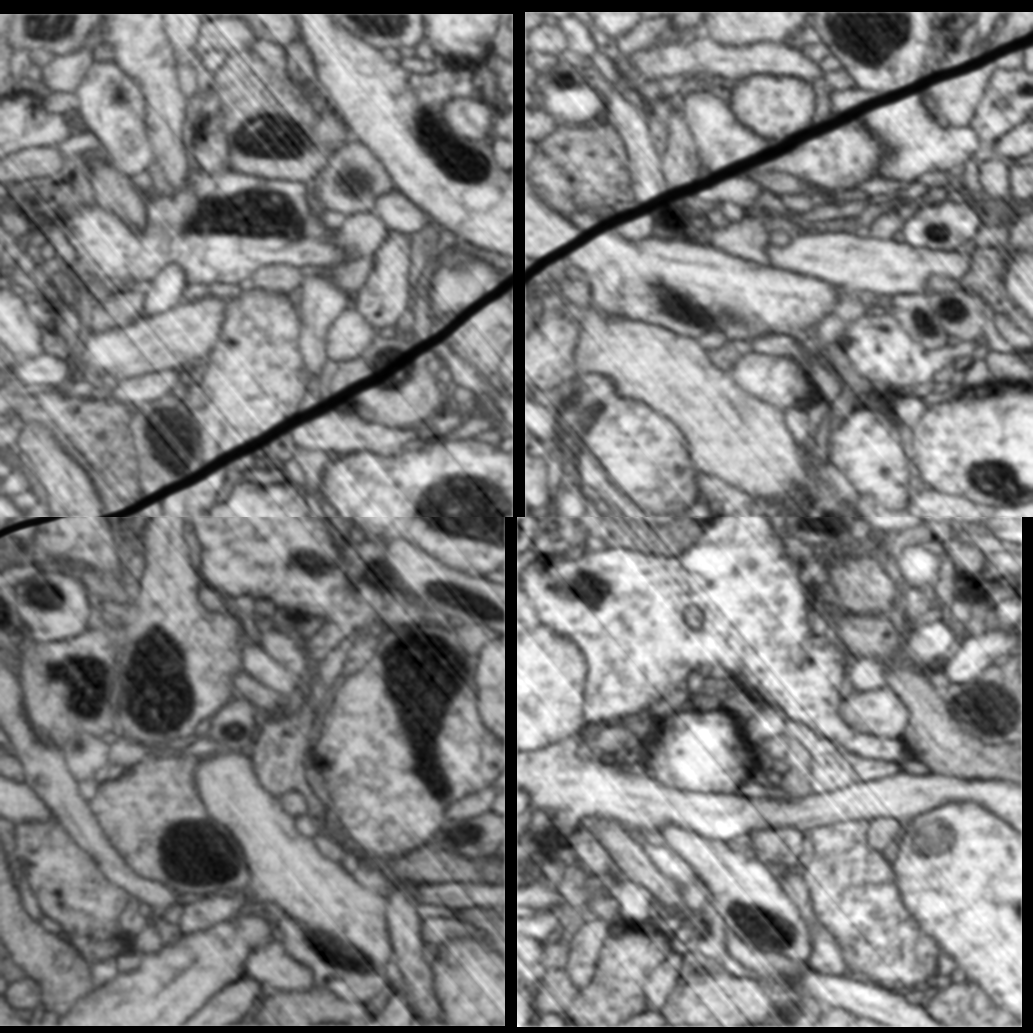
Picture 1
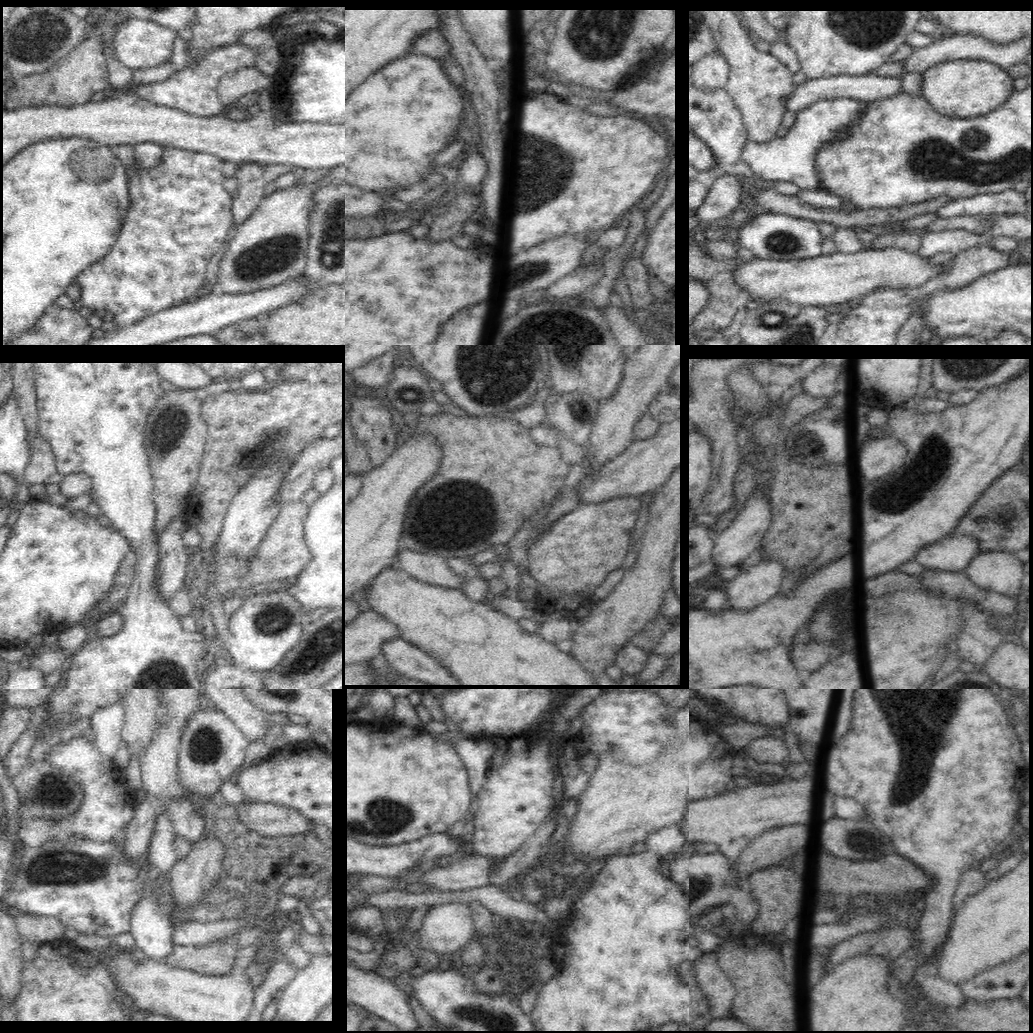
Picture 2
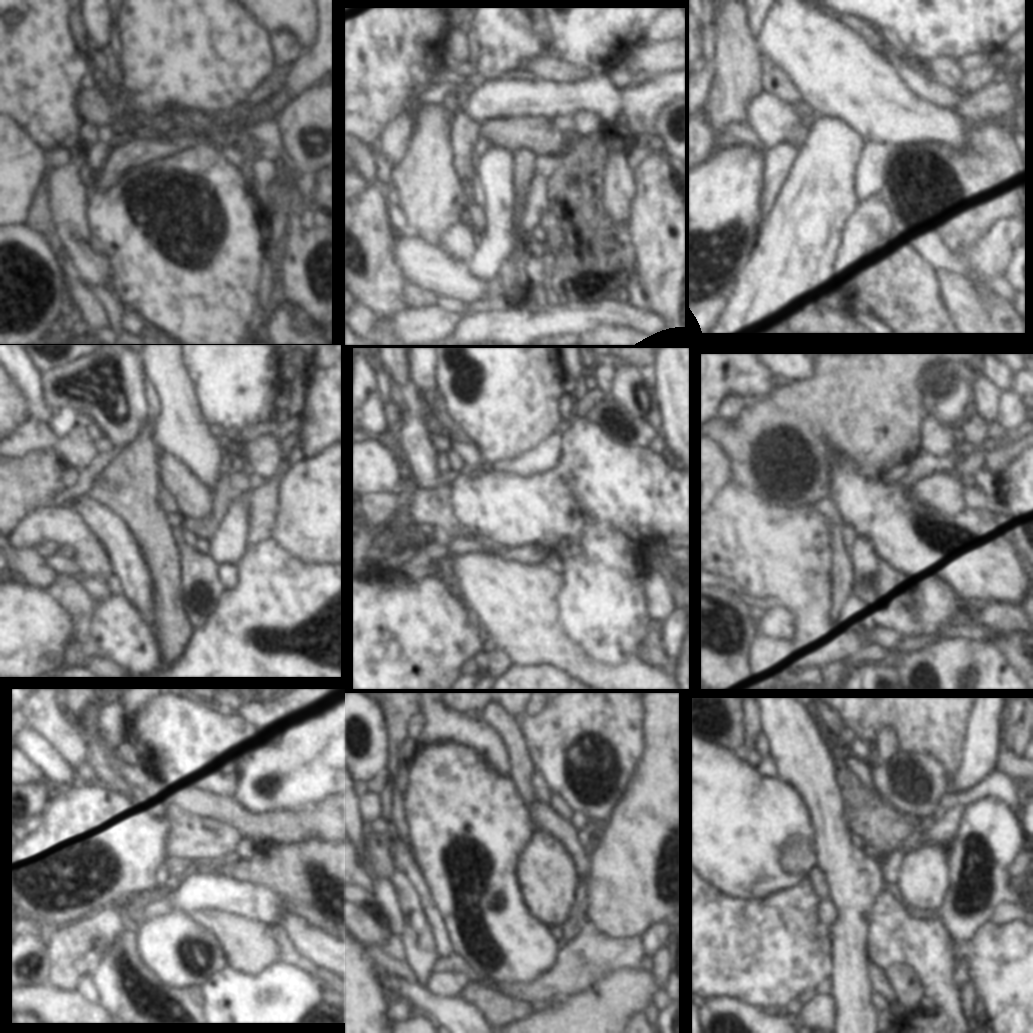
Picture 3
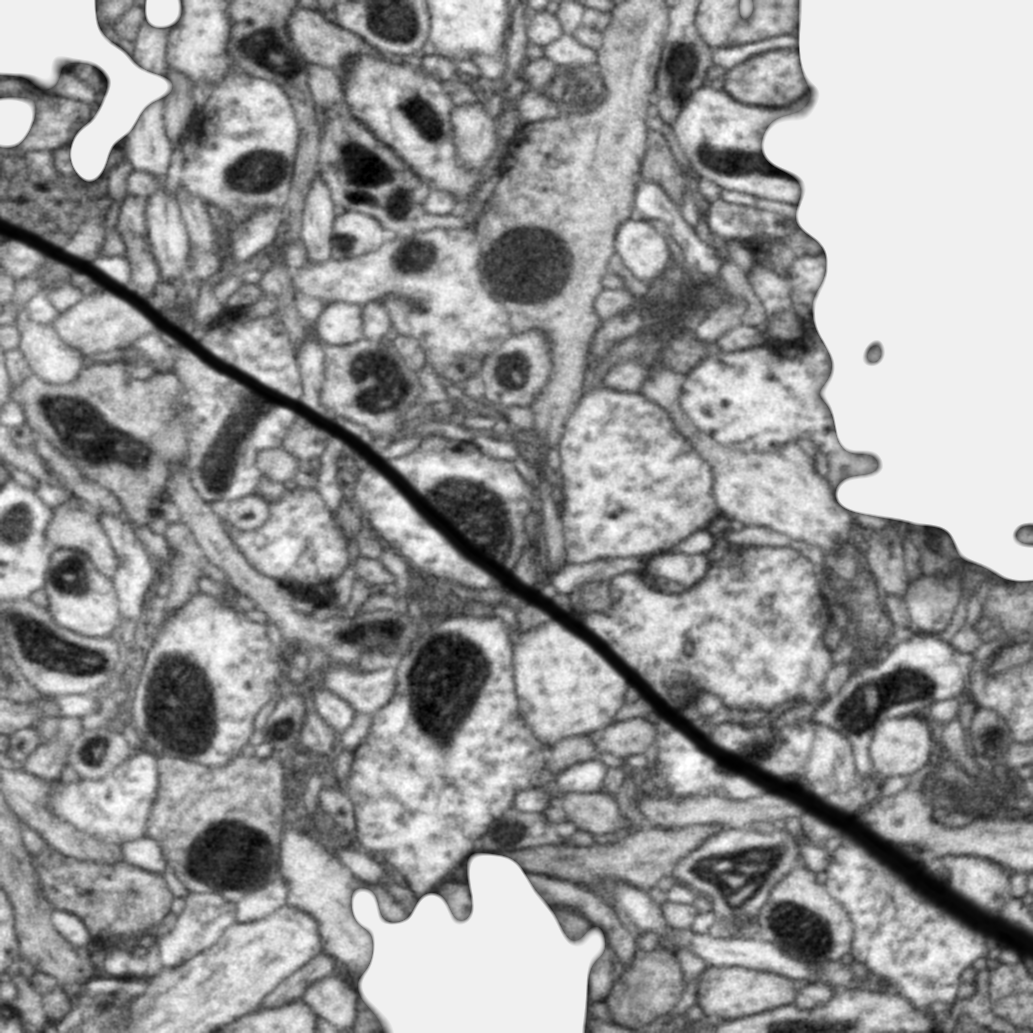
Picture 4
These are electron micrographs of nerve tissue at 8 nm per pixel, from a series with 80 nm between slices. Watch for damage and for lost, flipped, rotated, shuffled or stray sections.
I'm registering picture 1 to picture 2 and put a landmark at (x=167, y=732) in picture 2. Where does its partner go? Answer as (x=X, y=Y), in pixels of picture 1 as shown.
(x=155, y=76)

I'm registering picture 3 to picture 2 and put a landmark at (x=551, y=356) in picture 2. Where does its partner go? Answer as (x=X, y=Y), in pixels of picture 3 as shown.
(x=76, y=925)

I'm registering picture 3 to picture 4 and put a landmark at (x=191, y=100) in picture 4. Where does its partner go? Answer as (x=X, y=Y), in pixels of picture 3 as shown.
(x=644, y=45)

